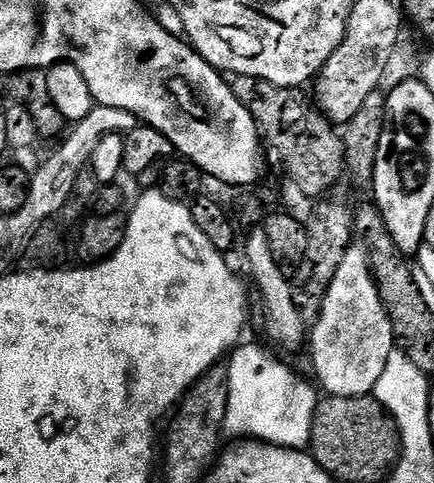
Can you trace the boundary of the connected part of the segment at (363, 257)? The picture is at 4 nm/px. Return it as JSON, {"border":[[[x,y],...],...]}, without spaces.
{"border":[[[362,246],[350,247],[345,261],[337,265],[337,274],[333,277],[333,285],[329,285],[317,322],[319,324],[316,327],[314,324],[309,331],[309,348],[315,362],[315,375],[319,378],[318,386],[327,390],[328,396],[371,395],[397,344],[391,318],[387,316],[371,272],[370,254]]]}

